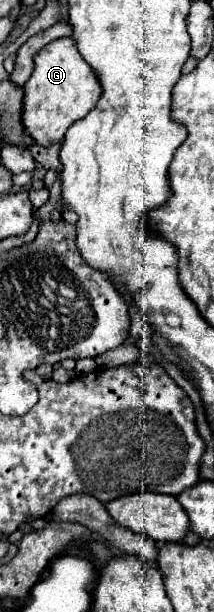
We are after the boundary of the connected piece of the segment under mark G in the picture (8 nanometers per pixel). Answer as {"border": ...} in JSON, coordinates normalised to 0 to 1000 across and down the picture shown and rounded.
{"border":[[[290,60],[215,74],[159,93],[159,116],[112,139],[112,208],[178,237],[290,234],[318,208],[383,194],[467,162],[477,145],[449,116],[393,100],[336,60]]]}

